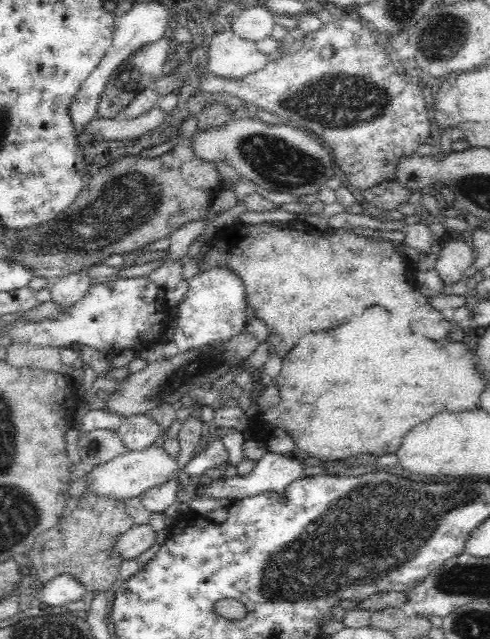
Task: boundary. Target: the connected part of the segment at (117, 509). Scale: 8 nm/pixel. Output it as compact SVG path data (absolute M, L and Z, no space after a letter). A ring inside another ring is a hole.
M87 490L78 499L75 510L39 535L26 552L32 562L32 572L42 584L57 575L69 573L83 585L88 595L111 590L123 559L115 549L116 540L133 525L123 499L102 498Z

